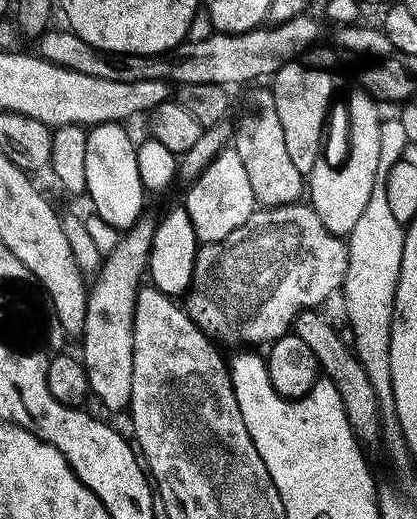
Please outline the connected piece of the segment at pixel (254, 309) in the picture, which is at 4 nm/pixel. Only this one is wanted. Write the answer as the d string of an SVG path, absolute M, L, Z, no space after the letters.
M297 203L294 205L279 205L273 209L257 208L256 212L250 215L250 219L246 219L246 223L242 223L242 227L230 231L230 235L226 235L226 239L201 244L196 251L196 261L198 262L198 283L212 283L212 281L216 281L216 289L218 289L216 297L220 299L220 307L234 321L232 325L228 325L230 339L233 342L245 341L248 344L245 346L248 347L260 347L256 345L262 344L261 346L263 346L265 343L271 343L277 341L279 337L283 337L285 333L293 328L298 313L302 312L303 309L316 309L320 307L320 304L335 289L337 292L343 286L344 276L348 270L348 247L343 236L336 236L326 229L310 204Z

